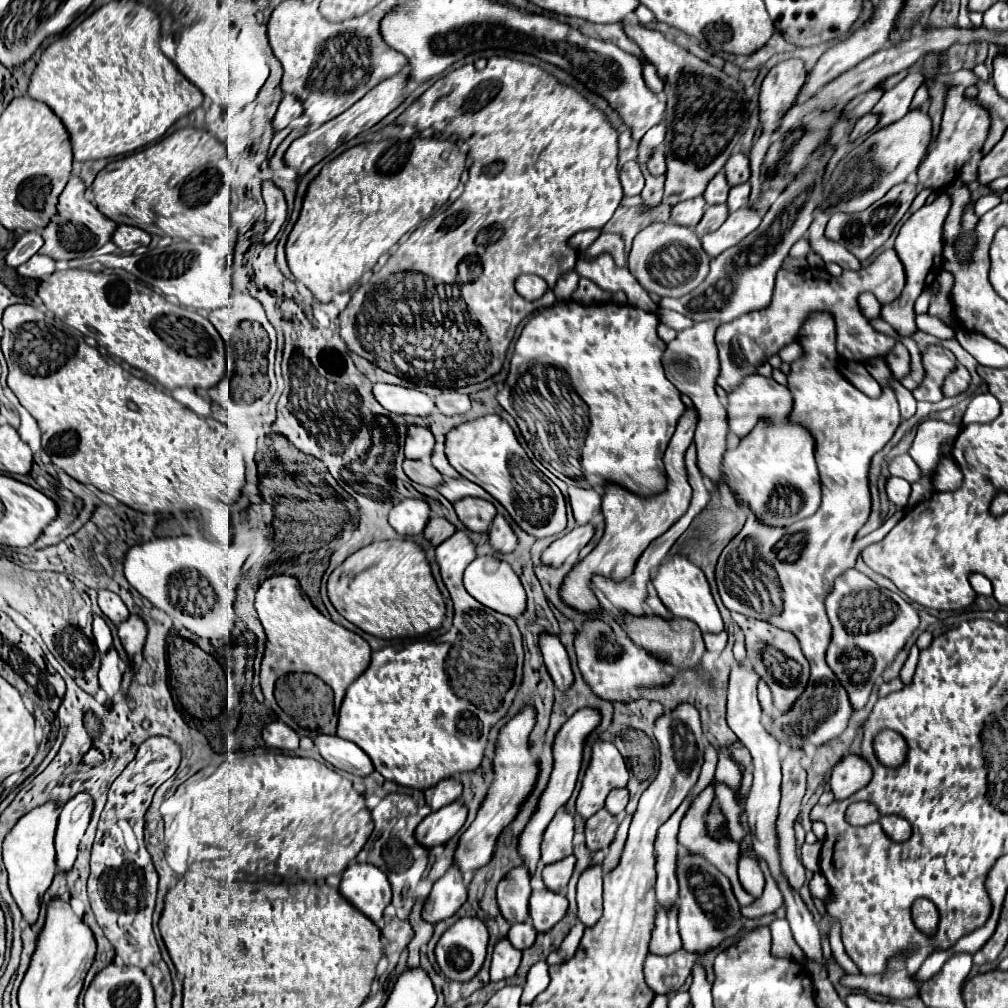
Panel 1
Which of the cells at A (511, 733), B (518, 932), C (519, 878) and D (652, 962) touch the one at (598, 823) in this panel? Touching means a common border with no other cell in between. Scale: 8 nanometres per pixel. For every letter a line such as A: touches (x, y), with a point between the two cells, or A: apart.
A: apart
B: apart
C: apart
D: apart

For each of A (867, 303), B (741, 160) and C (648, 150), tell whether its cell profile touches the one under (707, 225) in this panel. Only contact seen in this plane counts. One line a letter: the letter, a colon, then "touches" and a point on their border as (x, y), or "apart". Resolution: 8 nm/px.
A: apart
B: apart
C: apart

